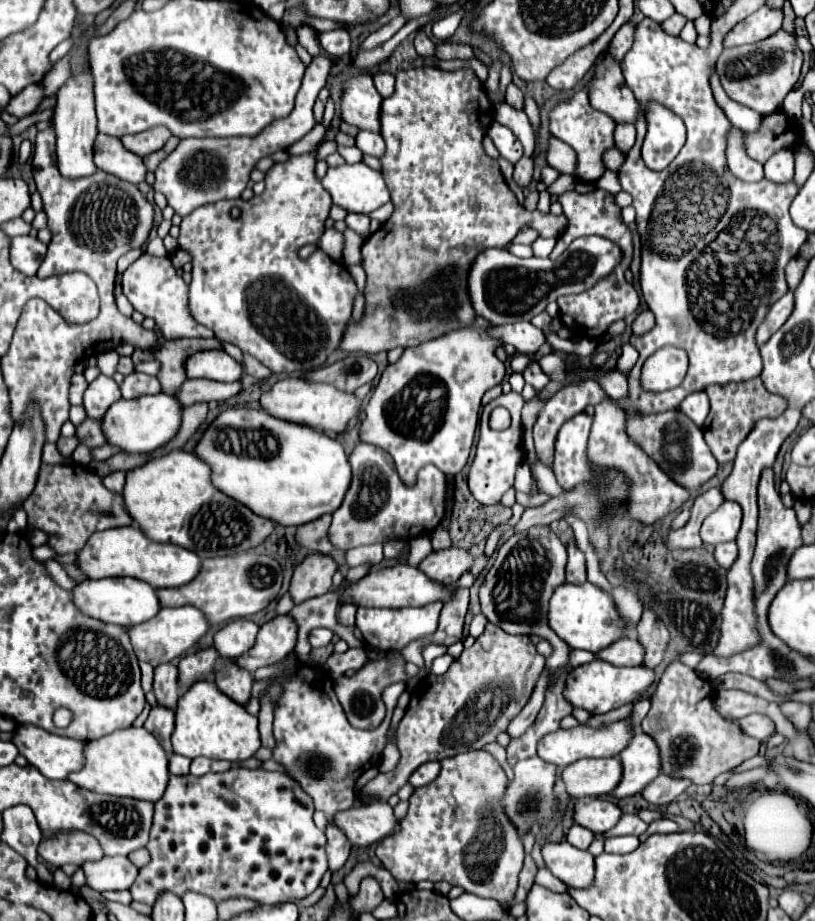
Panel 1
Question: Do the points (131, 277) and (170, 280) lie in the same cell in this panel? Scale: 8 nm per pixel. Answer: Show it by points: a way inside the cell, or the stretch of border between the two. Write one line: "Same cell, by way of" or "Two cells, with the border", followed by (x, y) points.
Same cell, by way of (162, 294)

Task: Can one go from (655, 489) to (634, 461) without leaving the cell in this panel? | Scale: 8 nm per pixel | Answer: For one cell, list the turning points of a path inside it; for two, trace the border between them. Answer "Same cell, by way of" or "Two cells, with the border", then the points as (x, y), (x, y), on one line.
Same cell, by way of (638, 483)

